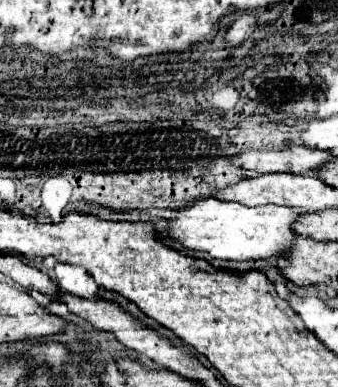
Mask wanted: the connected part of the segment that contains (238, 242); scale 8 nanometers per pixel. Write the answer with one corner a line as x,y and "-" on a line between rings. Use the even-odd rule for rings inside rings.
197,199
177,211
175,219
167,221
167,237
193,251
205,251
215,259
249,261
279,257
297,239
291,225
299,217
299,209
261,205
245,207
241,203
227,203
219,199

